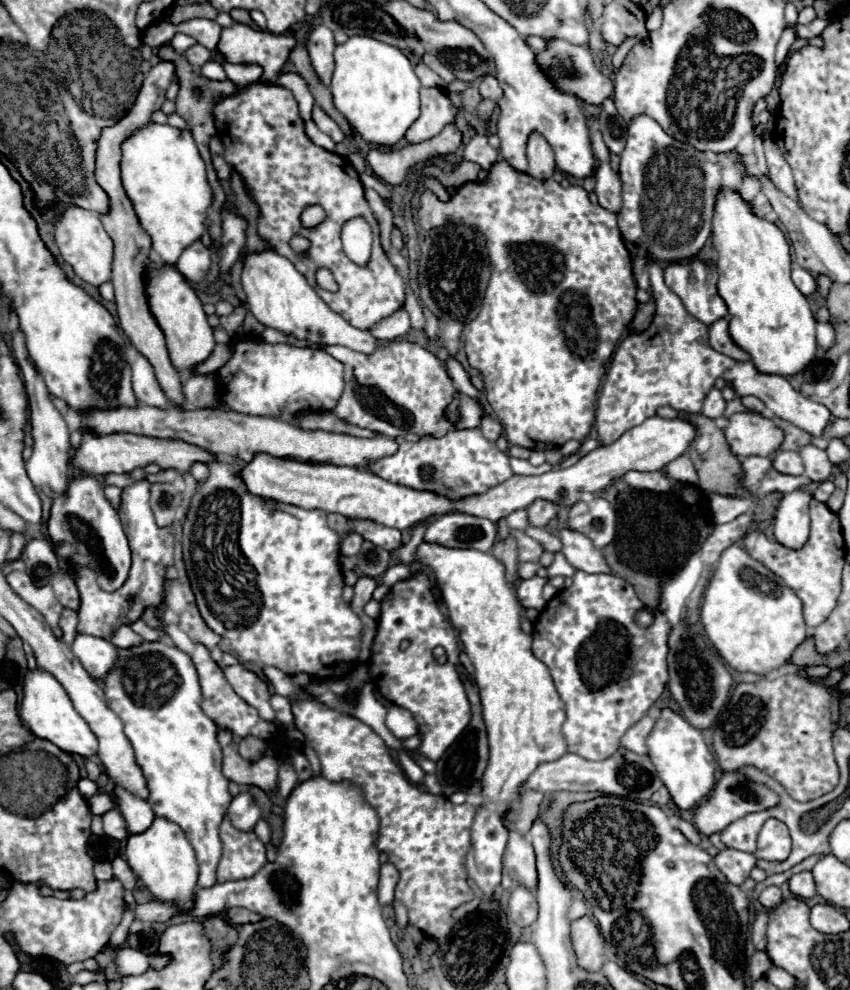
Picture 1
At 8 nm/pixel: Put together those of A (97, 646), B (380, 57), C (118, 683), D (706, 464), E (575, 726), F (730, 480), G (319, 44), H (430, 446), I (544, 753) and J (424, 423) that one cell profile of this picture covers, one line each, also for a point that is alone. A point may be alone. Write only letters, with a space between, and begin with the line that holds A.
A
B
C
D F
E
G
H
I
J

